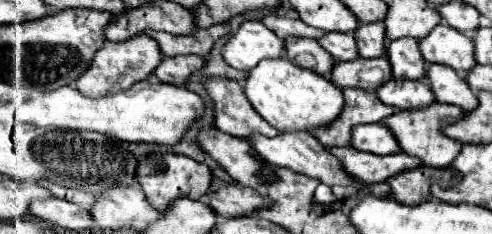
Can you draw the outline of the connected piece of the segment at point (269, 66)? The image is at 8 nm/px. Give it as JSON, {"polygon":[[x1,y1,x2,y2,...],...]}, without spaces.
{"polygon":[[287,57,263,59,247,73,245,95,253,109,279,131,313,131,333,123,343,111,343,93,329,79,293,65]]}

